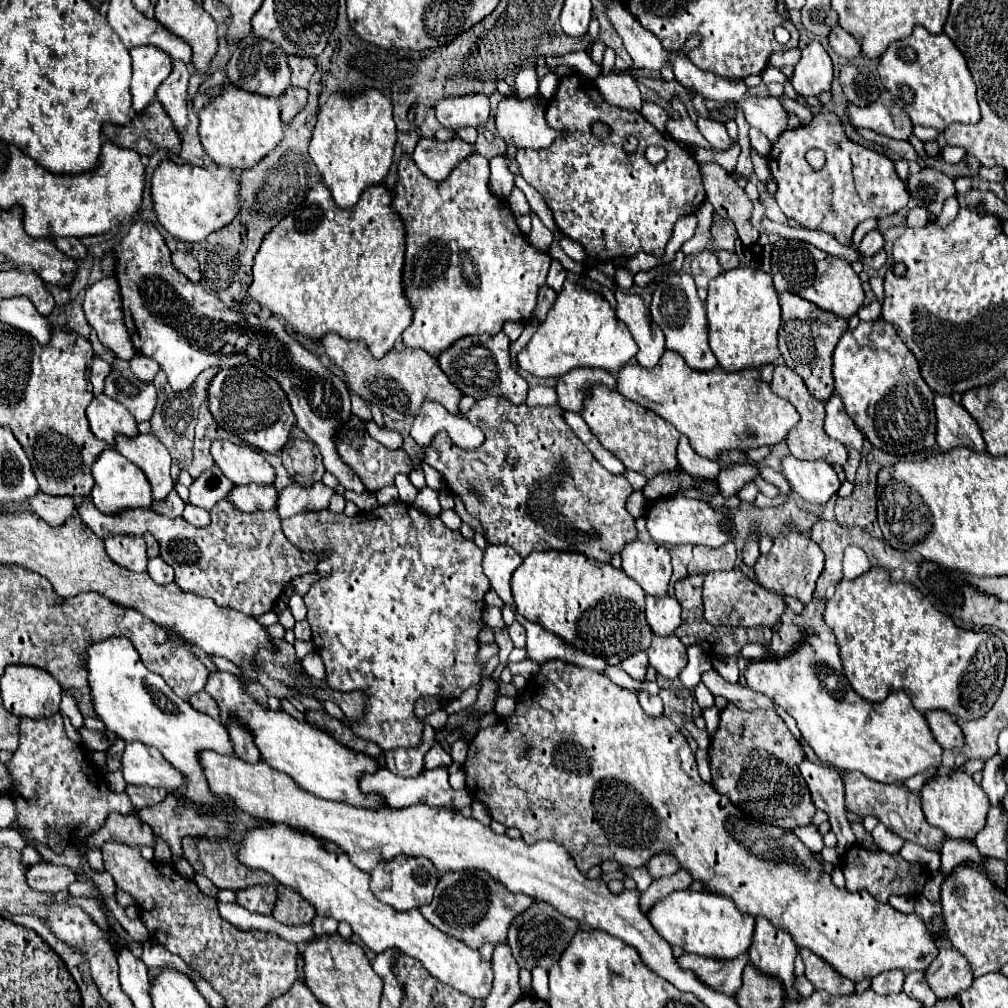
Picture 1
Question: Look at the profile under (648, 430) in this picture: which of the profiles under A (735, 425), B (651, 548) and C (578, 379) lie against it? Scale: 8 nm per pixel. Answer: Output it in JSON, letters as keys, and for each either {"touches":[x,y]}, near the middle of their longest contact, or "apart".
{"A":{"touches":[650,409]},"B":"apart","C":{"touches":[591,390]}}

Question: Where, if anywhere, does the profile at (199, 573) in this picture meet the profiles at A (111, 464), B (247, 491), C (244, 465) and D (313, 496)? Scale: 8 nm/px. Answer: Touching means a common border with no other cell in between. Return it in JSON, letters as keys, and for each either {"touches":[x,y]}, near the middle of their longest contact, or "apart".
{"A":{"touches":[119,512]},"B":{"touches":[244,511]},"C":"apart","D":{"touches":[277,514]}}

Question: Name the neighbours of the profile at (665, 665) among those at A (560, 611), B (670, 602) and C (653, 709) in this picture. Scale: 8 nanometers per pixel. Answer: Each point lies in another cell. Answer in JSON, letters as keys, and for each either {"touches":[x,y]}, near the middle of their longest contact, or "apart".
{"A":{"touches":[650,642]},"B":{"touches":[663,636]},"C":"apart"}

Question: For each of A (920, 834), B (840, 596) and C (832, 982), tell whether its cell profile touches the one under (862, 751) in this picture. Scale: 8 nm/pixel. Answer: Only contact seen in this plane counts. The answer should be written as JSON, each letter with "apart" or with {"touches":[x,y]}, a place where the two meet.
{"A":{"touches":[871,779]},"B":{"touches":[866,699]},"C":"apart"}

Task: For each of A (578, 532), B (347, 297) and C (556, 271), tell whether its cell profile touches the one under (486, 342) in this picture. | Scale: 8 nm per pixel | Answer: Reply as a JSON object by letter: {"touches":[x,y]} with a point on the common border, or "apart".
{"A":{"touches":[503,397]},"B":"apart","C":"apart"}

